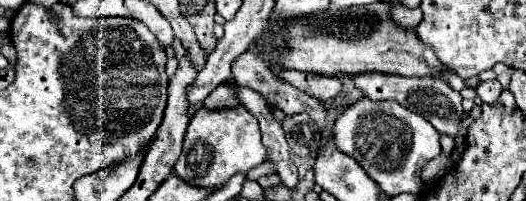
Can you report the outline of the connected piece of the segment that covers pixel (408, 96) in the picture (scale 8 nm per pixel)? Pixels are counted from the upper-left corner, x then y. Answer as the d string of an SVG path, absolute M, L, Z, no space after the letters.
M364 73L356 75L356 87L362 89L362 93L374 101L386 101L394 99L402 107L416 111L424 119L432 123L432 127L438 133L456 137L460 123L464 121L464 109L462 109L462 97L458 91L450 89L442 79L434 77L402 77L402 75L388 75L388 73Z

